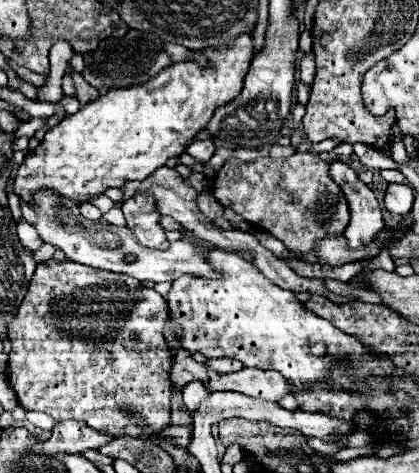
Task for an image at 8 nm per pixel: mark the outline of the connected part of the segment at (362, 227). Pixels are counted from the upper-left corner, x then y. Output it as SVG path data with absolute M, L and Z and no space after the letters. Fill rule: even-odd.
M343 161L331 163L331 179L341 185L351 209L351 223L343 233L343 237L347 239L347 249L361 249L385 229L379 201L373 189L367 187L357 177L357 173Z

